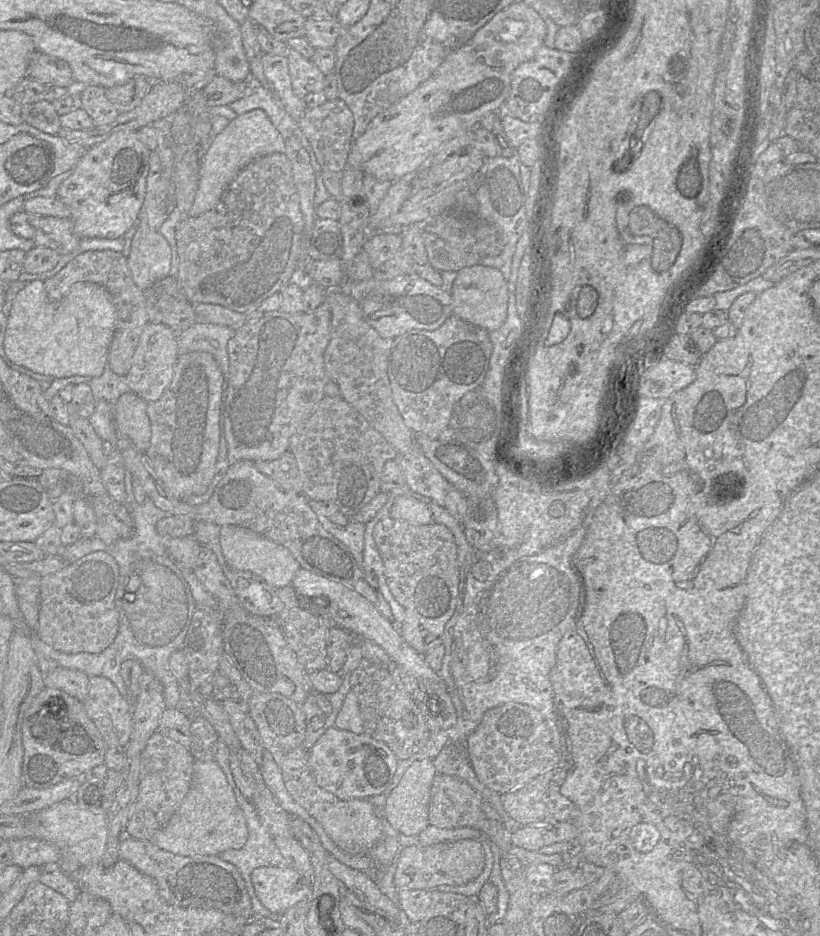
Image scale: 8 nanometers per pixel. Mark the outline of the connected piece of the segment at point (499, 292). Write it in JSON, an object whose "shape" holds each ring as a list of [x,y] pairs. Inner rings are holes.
{"shape":[[[475,264],[459,270],[450,294],[453,298],[452,315],[487,331],[499,329],[507,317],[507,280],[504,279],[502,273],[498,269]]]}

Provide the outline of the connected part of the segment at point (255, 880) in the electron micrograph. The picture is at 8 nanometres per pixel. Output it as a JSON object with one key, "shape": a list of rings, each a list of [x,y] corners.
{"shape":[[[259,867],[251,873],[250,880],[257,899],[274,914],[283,914],[311,895],[311,887],[289,867]]]}

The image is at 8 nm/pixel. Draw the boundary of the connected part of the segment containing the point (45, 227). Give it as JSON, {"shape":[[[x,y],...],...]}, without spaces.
{"shape":[[[41,217],[39,227],[33,237],[35,246],[50,248],[59,255],[74,251],[80,241],[73,230],[71,218]]]}

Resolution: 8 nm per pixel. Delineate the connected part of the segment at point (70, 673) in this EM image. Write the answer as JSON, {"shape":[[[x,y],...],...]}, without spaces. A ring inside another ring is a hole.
{"shape":[[[56,668],[43,675],[44,686],[60,689],[67,694],[84,701],[89,686],[89,676],[76,669]]]}

